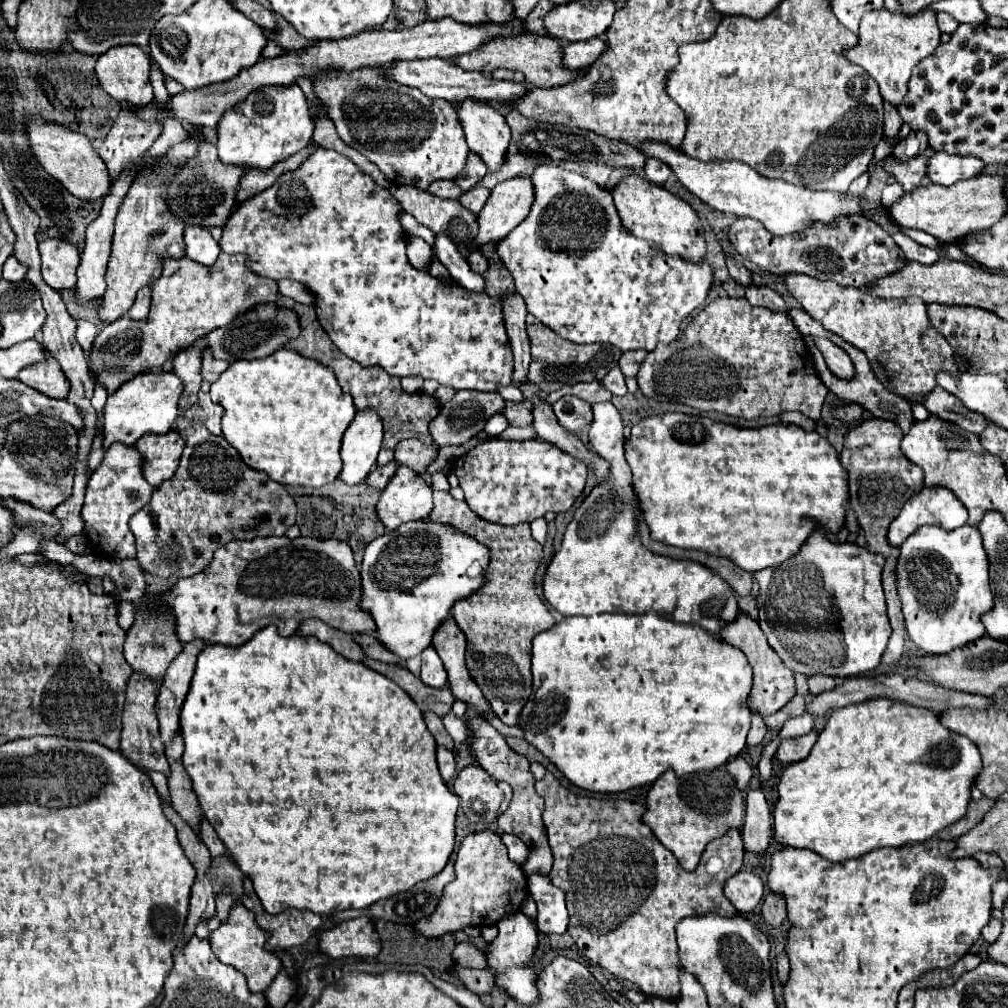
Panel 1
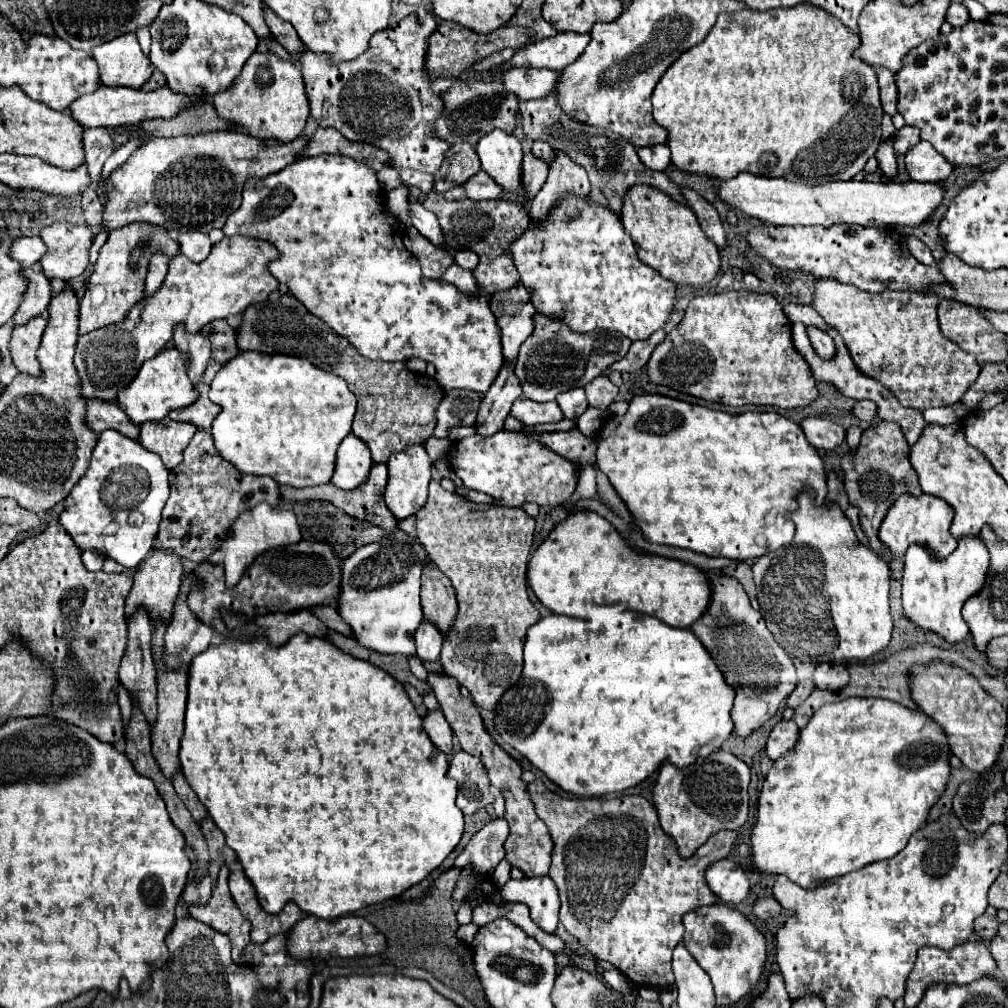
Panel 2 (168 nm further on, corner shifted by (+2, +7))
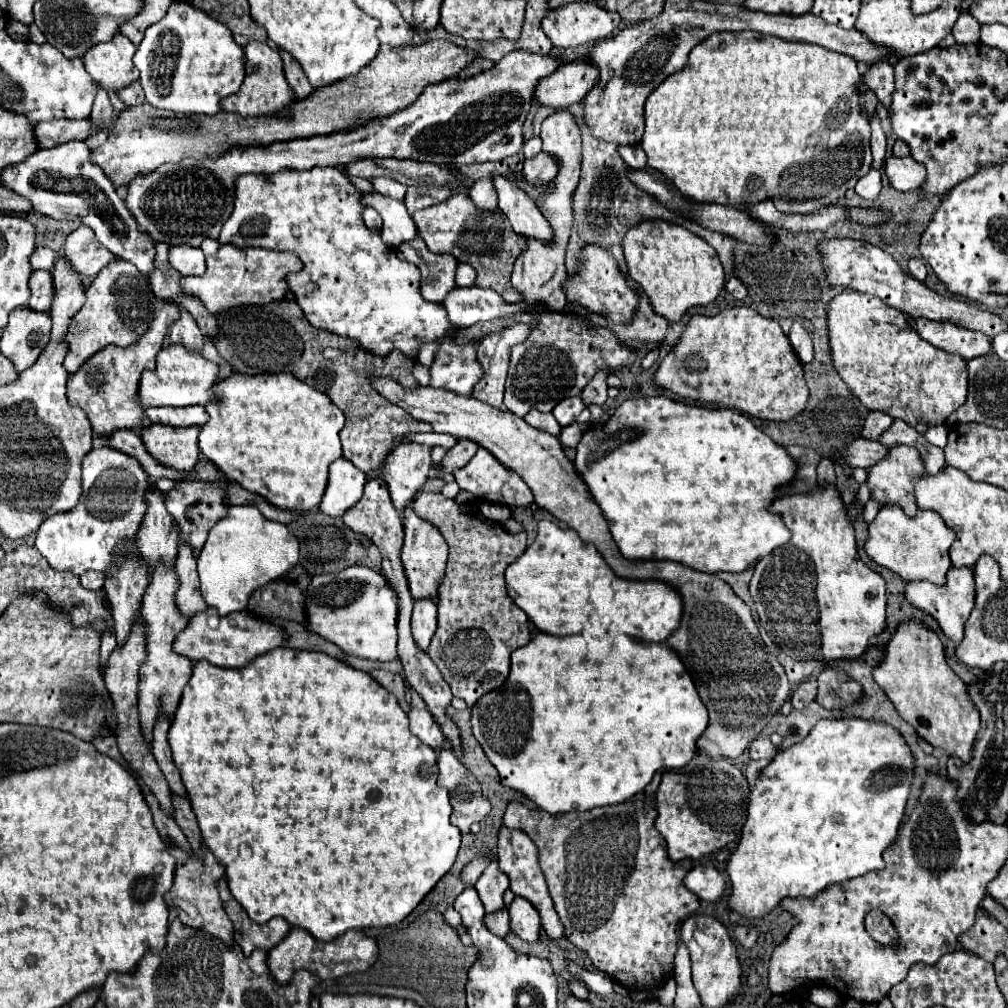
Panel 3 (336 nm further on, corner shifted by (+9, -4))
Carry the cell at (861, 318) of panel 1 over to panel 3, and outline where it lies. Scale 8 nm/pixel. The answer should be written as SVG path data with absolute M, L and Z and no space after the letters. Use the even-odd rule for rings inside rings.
M844 291L832 299L828 305L828 331L832 345L832 359L836 363L836 371L856 391L856 397L870 411L884 411L894 419L906 421L918 433L926 433L930 427L942 425L950 413L954 413L966 401L968 393L968 371L966 361L942 349L936 349L928 341L924 341L916 331L912 331L906 315L898 309L888 307L882 299L872 295L864 295L858 291Z

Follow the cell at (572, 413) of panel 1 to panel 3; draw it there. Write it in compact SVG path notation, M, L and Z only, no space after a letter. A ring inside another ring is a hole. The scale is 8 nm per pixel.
M568 397L568 399L562 399L562 401L554 407L552 415L556 417L556 421L558 421L562 427L566 427L566 425L574 423L576 417L578 417L582 411L584 411L582 397Z

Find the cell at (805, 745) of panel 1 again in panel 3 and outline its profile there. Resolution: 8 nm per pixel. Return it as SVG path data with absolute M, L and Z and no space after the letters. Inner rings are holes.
M760 737L760 739L752 741L752 745L750 745L748 751L750 751L752 759L764 759L764 757L772 759L778 749L772 745L772 741L768 737Z

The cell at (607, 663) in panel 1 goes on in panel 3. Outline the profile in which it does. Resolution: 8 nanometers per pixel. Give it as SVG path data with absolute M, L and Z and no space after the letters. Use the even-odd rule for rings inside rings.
M590 627L582 633L570 635L570 637L556 637L548 633L538 633L528 645L516 649L512 653L512 667L510 675L504 681L500 689L494 689L476 701L476 705L470 709L472 713L472 733L482 745L486 757L490 763L496 767L500 775L500 783L504 787L516 789L524 793L532 803L536 803L542 811L550 815L560 815L560 813L570 813L570 811L590 811L594 807L604 807L604 805L616 805L624 803L638 791L642 791L652 775L660 769L676 769L684 767L694 755L696 755L696 739L704 733L708 725L708 711L702 705L700 697L694 691L692 677L684 669L680 657L666 645L666 643L640 643L638 639L632 639L624 633L614 633L606 627Z

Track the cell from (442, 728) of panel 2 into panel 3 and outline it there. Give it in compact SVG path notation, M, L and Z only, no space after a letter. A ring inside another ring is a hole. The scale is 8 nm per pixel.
M412 707L408 711L408 719L410 719L410 731L426 745L430 745L432 749L440 749L444 745L444 735L440 725L436 723L436 719L432 717L432 713L428 709L416 709Z

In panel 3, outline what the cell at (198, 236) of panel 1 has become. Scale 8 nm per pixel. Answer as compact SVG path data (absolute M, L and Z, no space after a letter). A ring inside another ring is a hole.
M176 245L170 249L170 265L184 277L202 275L206 271L202 249L188 245Z

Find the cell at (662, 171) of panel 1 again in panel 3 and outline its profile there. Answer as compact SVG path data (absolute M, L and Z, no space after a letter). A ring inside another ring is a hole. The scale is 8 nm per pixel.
M618 145L618 153L628 167L632 167L632 169L646 167L646 155L640 145Z

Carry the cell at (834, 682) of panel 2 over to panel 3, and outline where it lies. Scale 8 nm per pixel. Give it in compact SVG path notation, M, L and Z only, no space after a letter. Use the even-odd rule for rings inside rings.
M828 667L818 675L816 701L824 709L842 709L858 703L860 699L862 699L862 687L848 673Z

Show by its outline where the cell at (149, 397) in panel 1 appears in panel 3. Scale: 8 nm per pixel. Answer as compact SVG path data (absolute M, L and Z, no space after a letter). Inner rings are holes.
M172 343L158 353L156 371L144 371L140 381L140 399L144 407L188 407L206 405L216 397L214 385L218 379L218 365L208 361L202 353L186 349L182 343Z

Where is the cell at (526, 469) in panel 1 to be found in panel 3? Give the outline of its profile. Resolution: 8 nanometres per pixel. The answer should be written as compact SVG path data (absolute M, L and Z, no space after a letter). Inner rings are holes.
M482 447L476 451L476 455L458 471L454 471L456 483L460 489L470 491L478 499L486 499L492 503L504 503L504 505L516 505L516 507L528 507L534 503L534 497L526 483L508 467L504 467L490 451L484 451Z

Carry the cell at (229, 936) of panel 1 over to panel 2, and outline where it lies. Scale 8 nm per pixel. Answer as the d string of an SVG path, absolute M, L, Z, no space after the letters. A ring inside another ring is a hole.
M223 866L219 872L217 886L213 888L213 898L209 900L209 904L207 906L195 904L189 908L189 912L193 918L197 918L203 924L211 926L213 930L225 934L233 946L233 960L239 966L243 966L245 964L243 950L247 944L251 944L251 938L249 938L251 922L247 918L243 918L237 904L233 902L229 888L227 888L227 876L229 876L229 868Z

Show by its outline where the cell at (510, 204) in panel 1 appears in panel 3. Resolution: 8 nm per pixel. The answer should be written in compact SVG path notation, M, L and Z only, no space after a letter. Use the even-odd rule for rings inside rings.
M540 151L536 157L524 161L524 179L532 179L532 183L548 183L548 179L554 179L560 171L560 161L546 153Z

